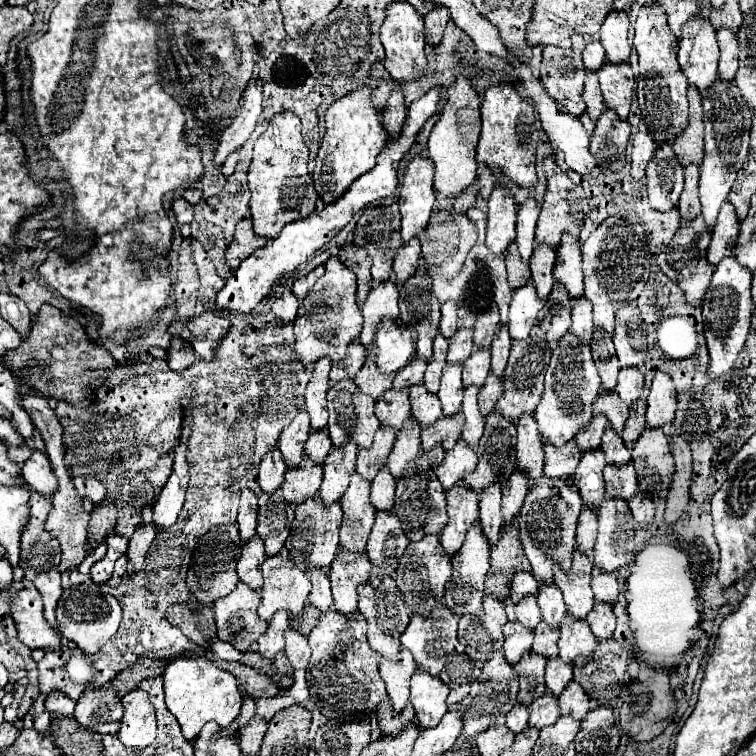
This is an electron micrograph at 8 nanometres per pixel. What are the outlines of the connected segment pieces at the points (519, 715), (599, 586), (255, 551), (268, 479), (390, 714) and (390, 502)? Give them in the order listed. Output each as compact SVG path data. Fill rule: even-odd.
M516 704L516 706L506 714L510 730L512 730L512 732L516 732L516 734L520 734L520 732L528 726L528 714L530 714L530 712L528 712L528 708L526 708L526 706Z
M608 572L594 574L594 578L592 578L592 590L594 590L596 600L614 604L616 598L618 598L618 592L620 592L616 574L608 574Z
M252 536L242 546L242 556L238 560L238 576L244 584L258 590L262 586L262 572L260 566L266 560L264 542L260 536Z
M278 446L270 448L262 462L260 462L260 474L258 474L258 484L266 494L276 492L282 486L284 480L284 472L286 472L286 462L282 452L278 450Z
M384 698L378 704L376 714L378 714L378 724L380 724L384 736L396 736L406 724L414 722L414 708L412 708L412 704L408 704L402 712L394 712L392 710L392 702L388 698Z
M384 466L372 480L372 504L376 510L390 510L394 506L396 478Z

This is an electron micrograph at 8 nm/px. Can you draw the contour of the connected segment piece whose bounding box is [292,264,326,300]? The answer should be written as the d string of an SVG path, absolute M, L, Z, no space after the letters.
M324 264L322 266L318 266L318 268L314 268L310 274L306 274L306 276L302 276L302 278L298 278L296 282L294 282L294 286L292 286L292 292L294 292L294 296L298 296L300 300L310 292L310 288L314 286L314 282L324 274L326 270L324 270Z

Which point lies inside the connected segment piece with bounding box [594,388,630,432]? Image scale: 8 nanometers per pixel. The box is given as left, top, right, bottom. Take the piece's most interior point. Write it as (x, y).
(609, 403)

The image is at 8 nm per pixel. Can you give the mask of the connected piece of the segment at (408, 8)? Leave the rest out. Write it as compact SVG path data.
M394 2L390 6L386 6L386 18L384 24L380 28L380 40L382 46L386 50L386 60L384 66L390 72L390 76L400 82L412 82L418 80L420 76L426 74L426 54L424 54L424 20L418 16L418 12L414 10L412 4L408 2Z

